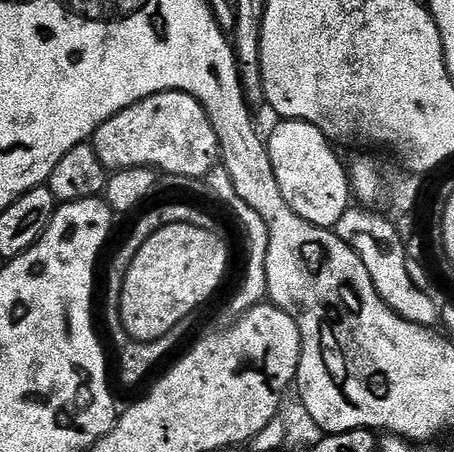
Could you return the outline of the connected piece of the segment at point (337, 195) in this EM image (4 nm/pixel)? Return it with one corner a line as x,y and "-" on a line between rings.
281,119
276,123
280,124
274,125
272,133
266,136
266,147
282,198
290,210
306,222
319,228
335,229
342,214
350,207
350,185
345,163
336,157
337,149
328,137
310,122

